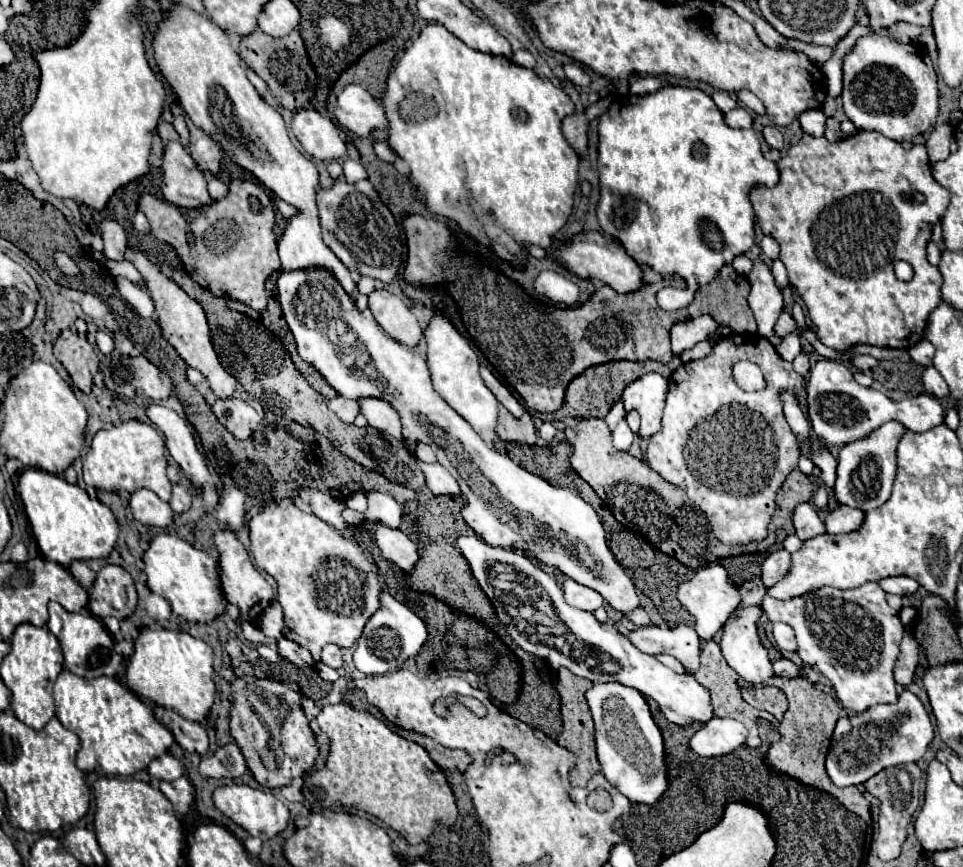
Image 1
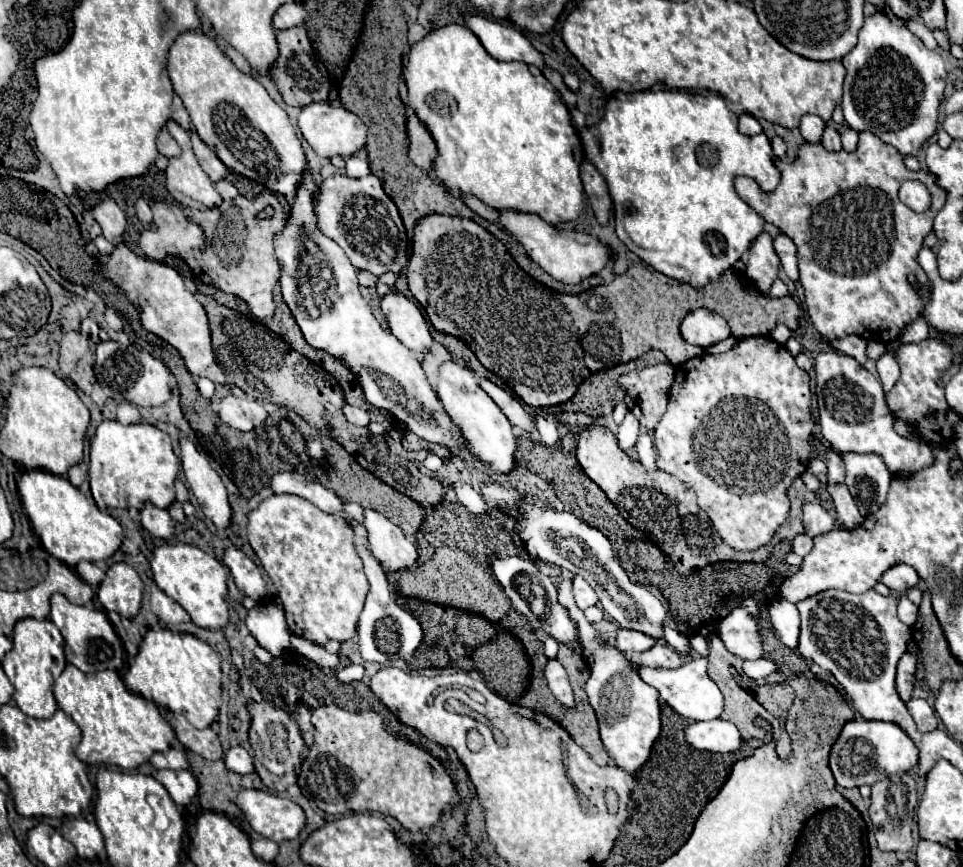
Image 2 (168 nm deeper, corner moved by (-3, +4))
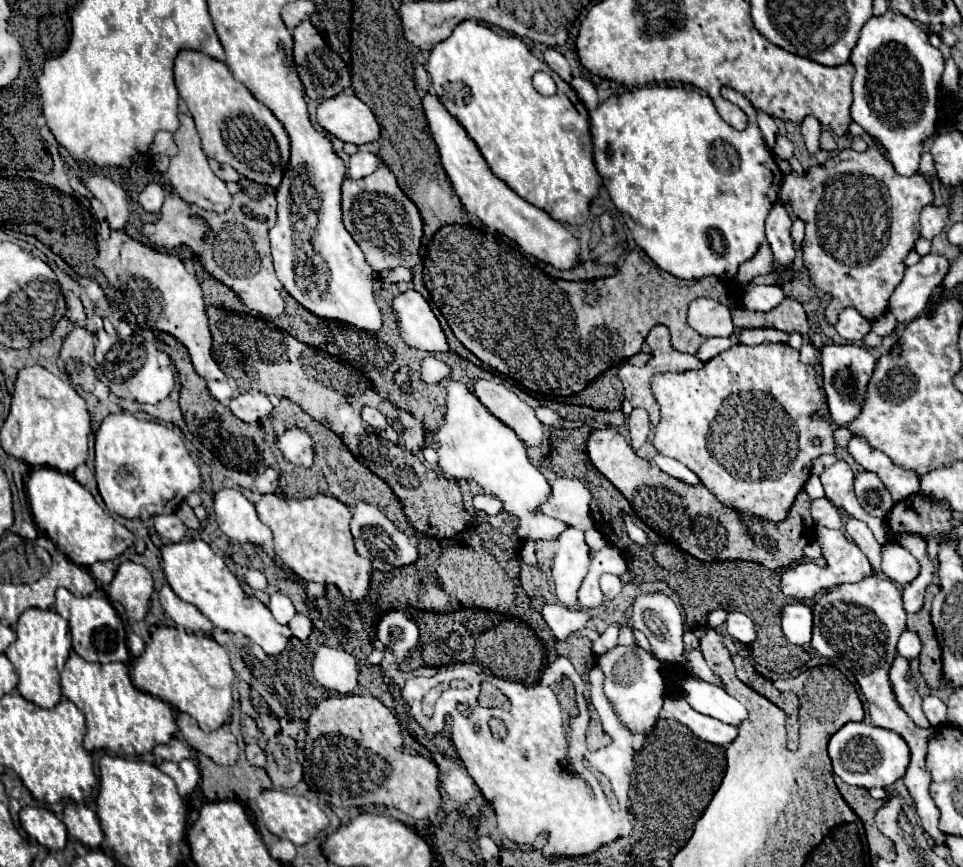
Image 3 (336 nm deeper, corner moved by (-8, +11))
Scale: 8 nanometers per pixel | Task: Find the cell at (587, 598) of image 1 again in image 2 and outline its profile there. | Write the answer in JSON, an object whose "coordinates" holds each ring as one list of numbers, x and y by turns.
{"coordinates":[[575,576,573,578,573,596,575,596,575,604,581,608,581,610,587,610,589,606,595,606,599,602,595,590,583,580,583,576]]}

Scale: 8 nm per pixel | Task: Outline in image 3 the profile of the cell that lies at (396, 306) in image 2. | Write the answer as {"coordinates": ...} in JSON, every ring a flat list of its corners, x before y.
{"coordinates":[[410,289,406,293,400,293,394,299,394,313,398,317,400,335,406,345,430,353,448,351,446,335,440,327,440,321,418,291]]}

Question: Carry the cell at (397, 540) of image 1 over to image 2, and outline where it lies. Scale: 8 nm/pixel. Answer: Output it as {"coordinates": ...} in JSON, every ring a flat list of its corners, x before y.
{"coordinates":[[365,510,363,524,369,532,371,552,383,566,387,566,389,570,403,570,415,564,417,548,397,524,375,510]]}

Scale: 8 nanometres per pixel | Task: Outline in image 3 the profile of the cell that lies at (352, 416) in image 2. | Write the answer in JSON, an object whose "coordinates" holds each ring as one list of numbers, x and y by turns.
{"coordinates":[[364,407,362,419,364,419,368,425,372,425,374,429,386,429,386,427,388,427,388,419,386,419,378,409,372,409,372,407]]}

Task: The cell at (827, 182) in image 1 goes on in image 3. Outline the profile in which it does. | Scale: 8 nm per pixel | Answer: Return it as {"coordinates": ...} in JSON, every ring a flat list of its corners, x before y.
{"coordinates":[[870,145,864,153,842,149,824,165,812,167,804,175,786,175,780,189,780,201,790,203,798,217,806,223,806,237,802,243,804,263,812,275,812,283,832,295,832,301,826,307,826,319,834,325,838,313,846,307,858,309,868,321,874,321,886,313,888,295,892,295,904,277,904,257,914,249,914,243,920,237,920,211,924,203,934,201,932,187,924,175,898,175,892,163,882,153,878,153,874,145]]}

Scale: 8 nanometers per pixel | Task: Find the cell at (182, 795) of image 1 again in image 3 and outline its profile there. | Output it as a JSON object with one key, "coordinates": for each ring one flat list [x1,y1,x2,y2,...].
{"coordinates":[[184,759,180,763,174,763,174,761,162,761,160,763,160,771,164,771,166,775,170,775,178,787,178,793,182,797,190,795,198,781,200,781,200,771,196,767,196,761,194,759]]}

